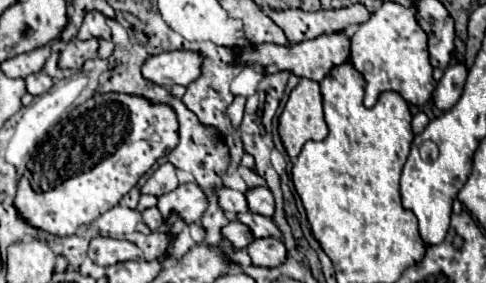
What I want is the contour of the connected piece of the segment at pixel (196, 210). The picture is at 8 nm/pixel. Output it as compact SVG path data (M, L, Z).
M196 182L180 184L170 194L164 194L158 198L158 210L162 212L164 220L168 220L172 212L176 212L180 216L180 220L184 220L186 224L198 222L206 210L206 206L208 206L206 196L198 188Z

